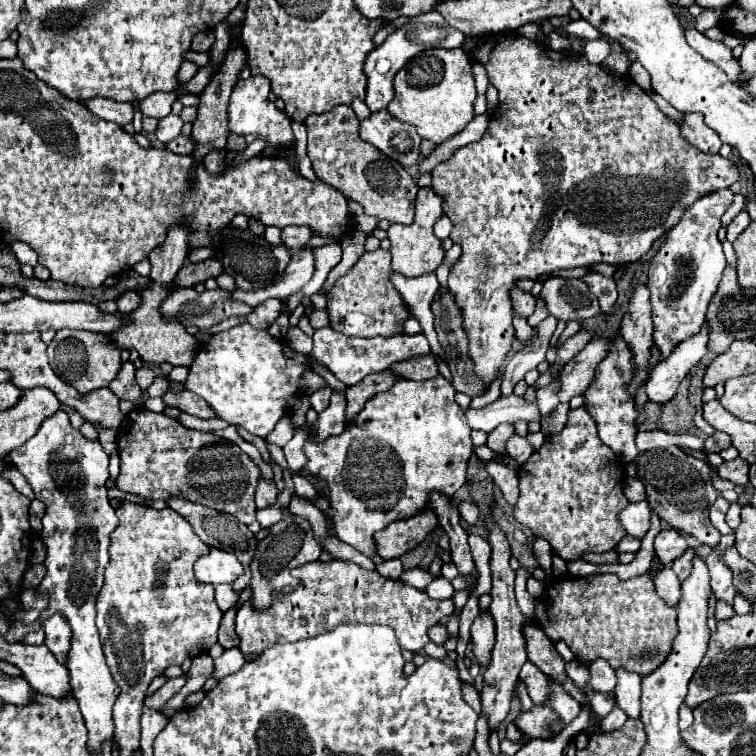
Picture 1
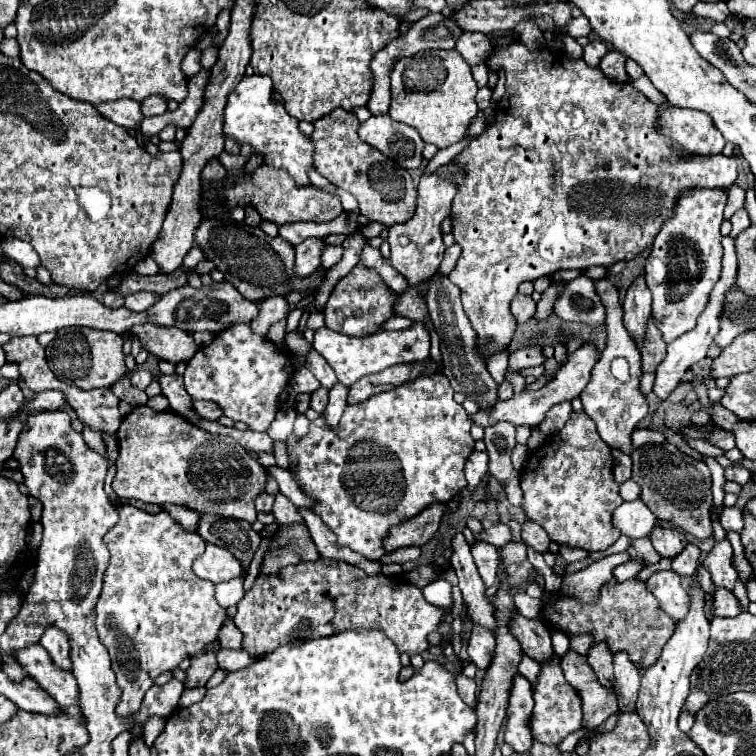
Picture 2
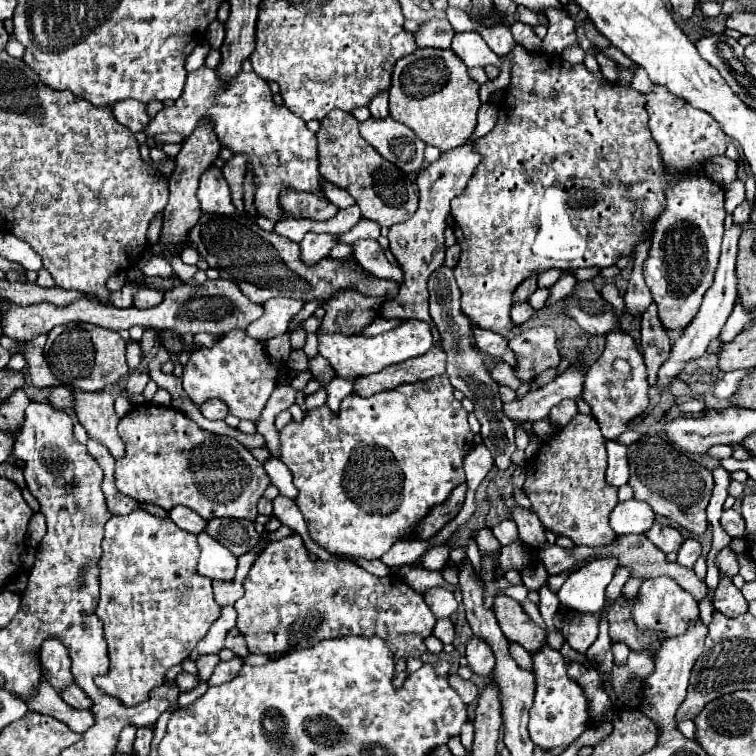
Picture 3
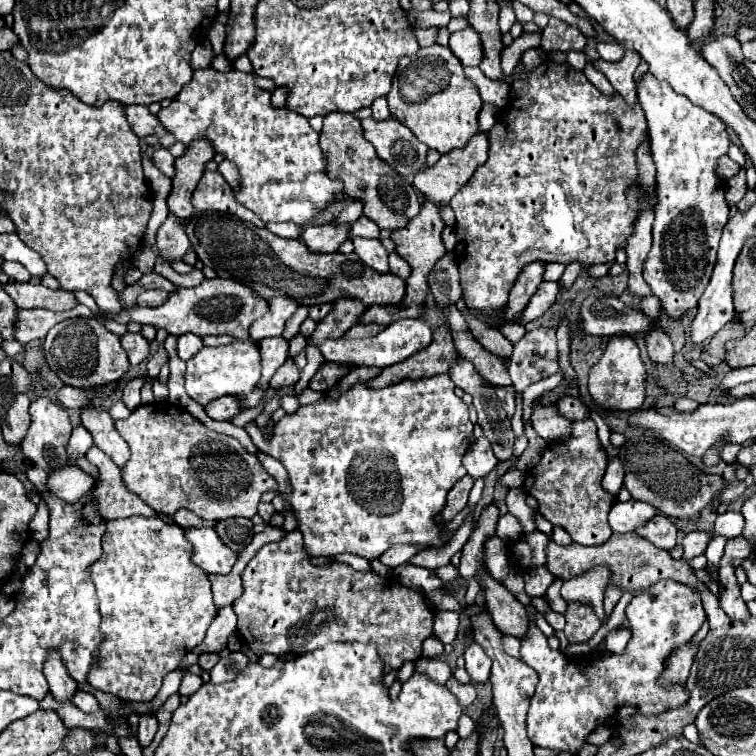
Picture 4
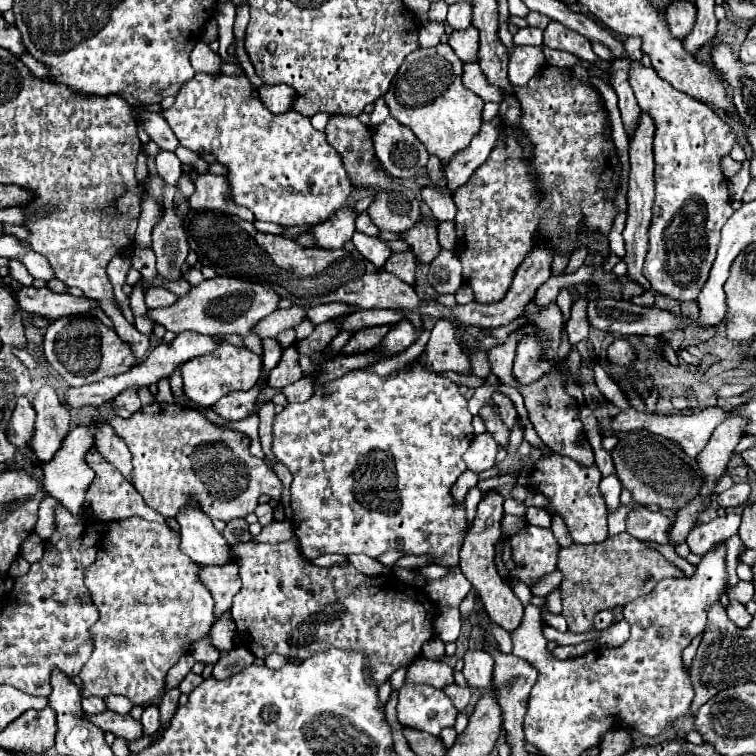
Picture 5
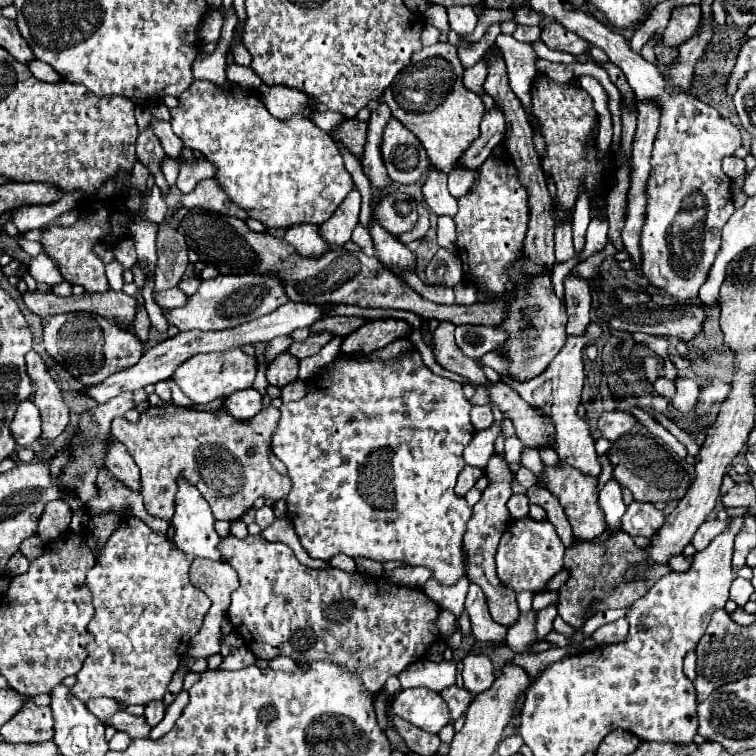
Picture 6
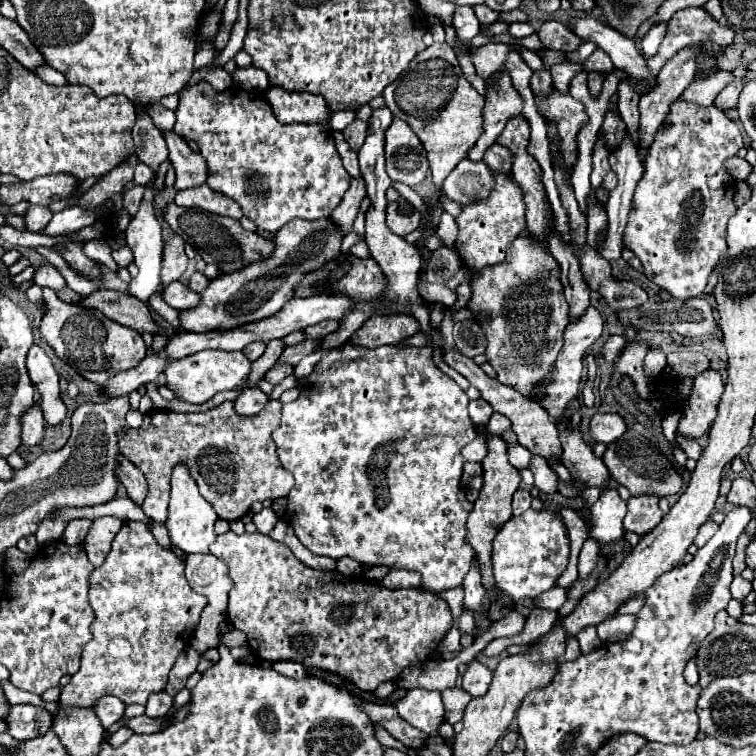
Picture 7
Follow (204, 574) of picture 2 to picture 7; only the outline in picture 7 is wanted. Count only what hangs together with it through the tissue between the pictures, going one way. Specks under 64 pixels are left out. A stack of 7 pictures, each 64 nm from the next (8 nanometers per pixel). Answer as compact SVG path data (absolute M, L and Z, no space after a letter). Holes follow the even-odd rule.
M178 464L172 472L172 494L170 494L170 508L168 508L168 520L166 528L170 532L172 546L180 548L184 554L210 554L210 544L216 540L214 522L218 520L212 504L204 500L204 496L198 492L196 482L188 474L188 468L184 464Z

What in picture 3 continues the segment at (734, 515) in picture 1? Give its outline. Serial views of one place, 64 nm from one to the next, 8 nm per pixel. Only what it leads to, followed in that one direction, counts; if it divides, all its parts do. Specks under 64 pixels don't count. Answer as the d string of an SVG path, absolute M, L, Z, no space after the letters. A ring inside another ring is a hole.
M724 510L722 512L722 528L732 536L732 538L742 538L746 534L746 524L740 512L736 510Z

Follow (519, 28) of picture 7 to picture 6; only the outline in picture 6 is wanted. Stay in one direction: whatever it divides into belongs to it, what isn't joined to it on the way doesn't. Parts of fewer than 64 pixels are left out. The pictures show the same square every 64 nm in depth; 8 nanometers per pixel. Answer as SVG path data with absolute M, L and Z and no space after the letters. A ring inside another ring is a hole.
M518 26L514 32L514 38L520 42L536 42L536 40L540 40L540 32L542 32L542 28L538 28L538 26Z

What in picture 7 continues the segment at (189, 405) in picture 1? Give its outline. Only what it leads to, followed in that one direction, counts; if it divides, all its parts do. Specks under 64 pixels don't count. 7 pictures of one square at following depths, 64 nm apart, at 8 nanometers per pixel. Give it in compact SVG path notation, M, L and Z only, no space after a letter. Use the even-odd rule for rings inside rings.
M244 388L234 400L234 408L240 416L256 416L268 402L268 396L260 388Z

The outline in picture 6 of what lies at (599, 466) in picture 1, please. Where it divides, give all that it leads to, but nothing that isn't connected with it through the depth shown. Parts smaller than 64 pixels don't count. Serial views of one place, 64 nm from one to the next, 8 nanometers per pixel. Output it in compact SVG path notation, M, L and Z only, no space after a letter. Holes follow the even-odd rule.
M560 462L556 466L544 466L542 472L544 488L554 494L564 508L564 514L568 516L568 522L572 526L574 538L580 542L592 542L606 530L604 514L598 506L598 480L592 480L592 476L582 476L582 472L576 472L576 468Z

